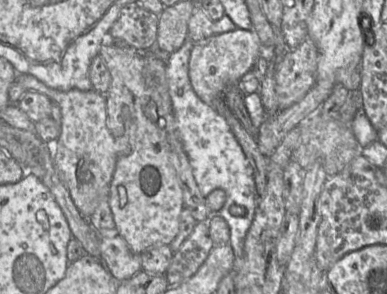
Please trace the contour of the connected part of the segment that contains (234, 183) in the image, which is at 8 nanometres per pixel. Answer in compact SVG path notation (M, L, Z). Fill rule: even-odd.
M187 36L183 45L171 54L159 50L156 46L148 51L166 62L166 79L178 130L198 189L204 197L216 189L222 189L226 194L225 203L217 214L229 226L229 244L236 260L242 258L245 237L257 205L253 170L225 118L213 106L204 103L192 88L189 79L189 59L194 44L195 42ZM233 205L244 207L245 214L233 216L230 213Z

